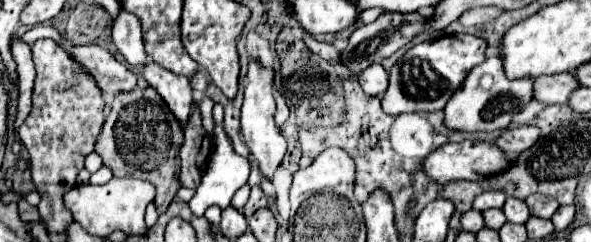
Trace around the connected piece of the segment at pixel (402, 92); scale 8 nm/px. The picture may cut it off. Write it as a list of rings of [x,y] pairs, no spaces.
[[[473,34],[439,36],[409,48],[389,70],[389,88],[381,96],[381,106],[387,114],[403,112],[437,112],[443,110],[453,92],[463,84],[469,70],[485,60],[485,40]]]

